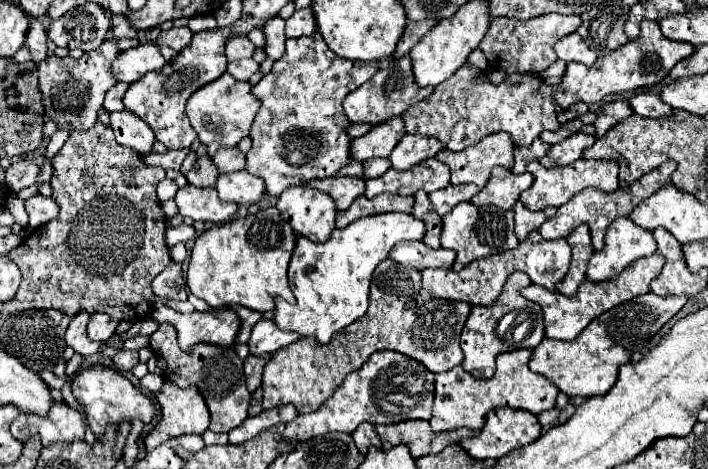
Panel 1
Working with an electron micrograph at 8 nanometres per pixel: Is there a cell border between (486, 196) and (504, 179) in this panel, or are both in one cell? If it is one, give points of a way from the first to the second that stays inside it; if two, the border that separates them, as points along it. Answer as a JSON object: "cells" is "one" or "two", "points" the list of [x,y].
{"cells":"one","points":[[498,193]]}

